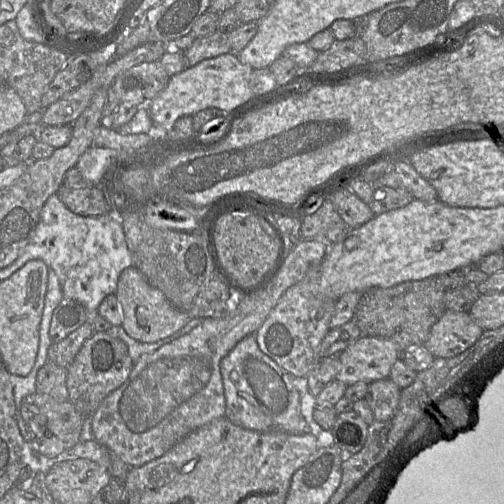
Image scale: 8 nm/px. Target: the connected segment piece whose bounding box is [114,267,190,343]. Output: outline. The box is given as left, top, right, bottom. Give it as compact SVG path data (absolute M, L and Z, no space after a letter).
M136 267L121 272L114 295L122 309L121 327L131 338L141 343L153 343L170 337L190 320L187 312L174 307L159 289L148 283Z

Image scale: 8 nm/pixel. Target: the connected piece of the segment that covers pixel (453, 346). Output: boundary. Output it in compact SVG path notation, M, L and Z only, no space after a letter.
M445 310L424 346L434 357L453 357L471 347L483 331L467 311Z

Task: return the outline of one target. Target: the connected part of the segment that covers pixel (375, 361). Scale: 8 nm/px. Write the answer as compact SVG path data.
M361 336L337 355L340 369L335 379L346 385L387 379L401 352L391 340Z

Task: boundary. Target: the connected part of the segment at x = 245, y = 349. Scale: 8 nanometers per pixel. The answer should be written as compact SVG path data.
M255 334L246 336L236 344L221 360L220 371L223 379L226 405L224 416L232 423L255 431L279 429L292 434L311 434L311 429L301 414L300 396L294 387L295 376L260 350Z

